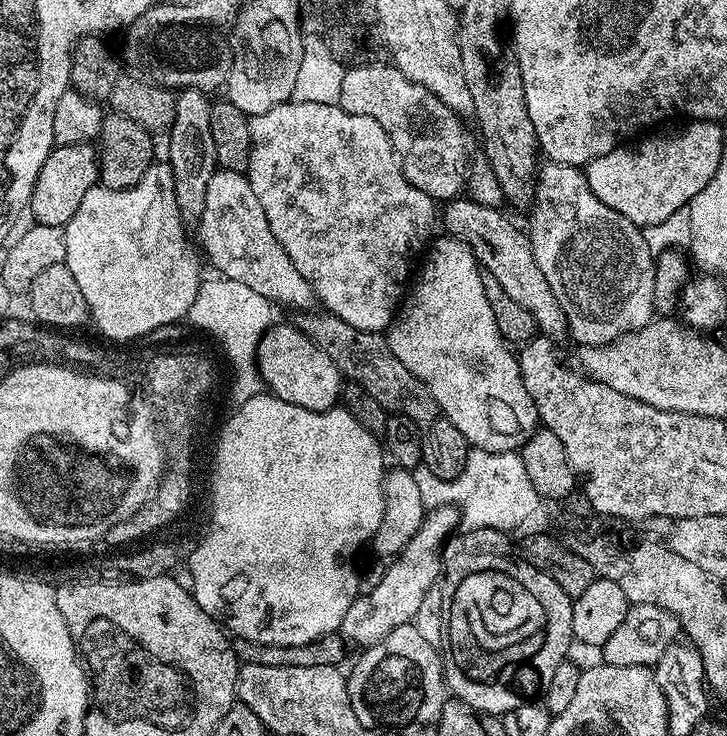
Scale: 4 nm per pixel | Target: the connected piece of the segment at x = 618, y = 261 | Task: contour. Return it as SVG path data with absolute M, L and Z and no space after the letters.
M544 162L539 165L538 175L536 178L536 198L532 201L528 224L526 223L526 231L528 241L532 243L534 250L534 262L538 262L538 270L542 270L542 274L546 274L546 282L550 282L550 290L554 290L554 298L558 298L558 302L562 306L562 310L566 314L566 322L568 323L568 332L577 341L577 345L583 346L602 346L614 342L619 336L625 336L631 332L637 332L639 328L645 328L646 325L654 318L654 278L656 277L656 260L654 252L652 256L652 248L648 245L648 240L643 236L641 225L630 222L630 218L622 218L622 214L618 214L618 210L610 210L610 206L606 206L606 202L602 202L595 194L594 190L590 190L590 182L587 175L577 165L574 164L553 164Z

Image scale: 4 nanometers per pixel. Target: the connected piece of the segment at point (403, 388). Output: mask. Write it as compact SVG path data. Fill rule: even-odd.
M304 310L294 320L294 327L322 350L330 354L330 362L338 366L341 377L345 381L362 386L390 414L405 416L418 426L418 434L422 438L422 462L442 479L454 479L462 473L466 460L470 455L468 439L446 418L446 414L434 402L428 385L402 366L398 358L394 358L394 350L390 350L387 335L379 332L367 332L350 326L342 318L338 318L327 310Z

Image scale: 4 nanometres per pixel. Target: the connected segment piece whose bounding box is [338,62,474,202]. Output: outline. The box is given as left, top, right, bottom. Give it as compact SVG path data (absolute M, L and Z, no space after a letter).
M373 62L361 68L349 68L342 78L342 94L339 105L342 110L350 114L366 114L366 118L374 118L382 130L388 132L389 138L400 161L400 169L406 178L418 190L422 190L431 200L447 202L457 199L465 191L466 177L470 172L468 155L472 152L474 136L468 133L468 128L463 124L461 113L450 110L442 98L430 94L426 86L418 86L418 82L410 82L406 74L402 74L391 63Z

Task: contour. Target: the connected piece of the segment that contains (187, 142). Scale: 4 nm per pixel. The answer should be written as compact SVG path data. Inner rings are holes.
M185 88L176 96L174 122L167 129L170 152L167 164L172 168L174 192L180 207L180 217L186 222L199 221L208 201L208 183L218 171L215 158L214 139L211 133L211 110L213 101L209 93L196 88Z

